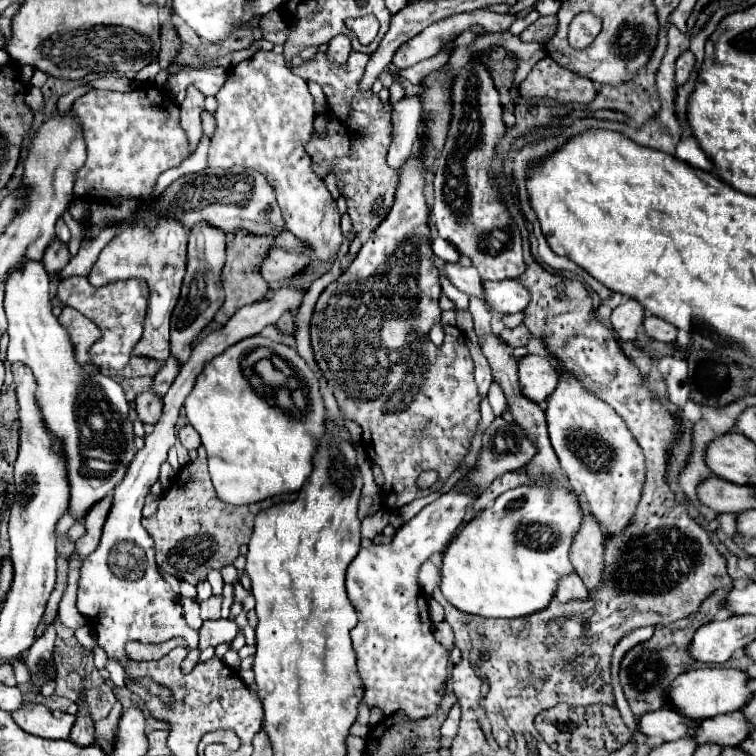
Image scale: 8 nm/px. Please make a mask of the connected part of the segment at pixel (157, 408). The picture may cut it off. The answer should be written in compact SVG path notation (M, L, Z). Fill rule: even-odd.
M150 391L140 393L134 401L134 407L138 411L138 419L142 423L156 423L162 415L162 399L158 395L152 395Z

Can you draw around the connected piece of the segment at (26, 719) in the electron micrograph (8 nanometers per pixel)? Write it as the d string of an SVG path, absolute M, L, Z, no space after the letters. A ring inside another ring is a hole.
M22 703L10 715L20 729L44 739L68 739L76 719L74 715L48 709L42 703Z

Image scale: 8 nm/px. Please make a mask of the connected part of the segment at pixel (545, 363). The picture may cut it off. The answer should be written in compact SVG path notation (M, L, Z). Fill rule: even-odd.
M526 355L518 361L522 395L534 403L542 403L558 385L558 369L552 357Z

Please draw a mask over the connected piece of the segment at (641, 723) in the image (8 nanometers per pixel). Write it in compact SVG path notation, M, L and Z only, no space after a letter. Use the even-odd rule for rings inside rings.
M658 709L642 715L638 719L638 731L646 737L662 737L664 741L676 741L682 737L692 737L696 727L694 719L684 719L678 711Z

